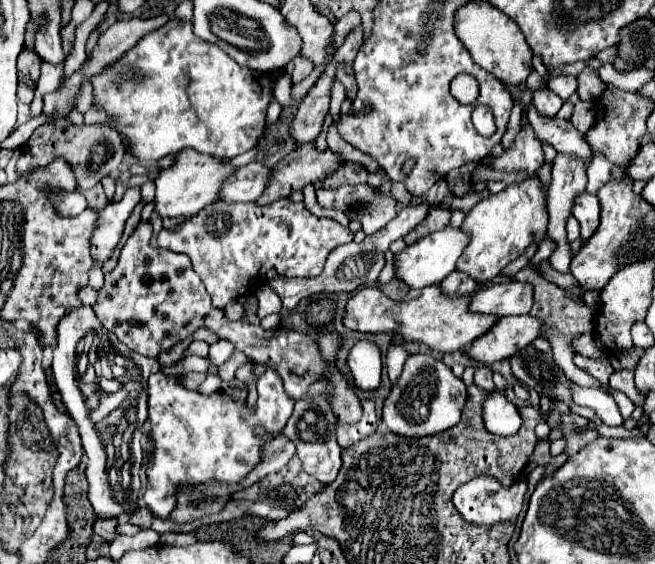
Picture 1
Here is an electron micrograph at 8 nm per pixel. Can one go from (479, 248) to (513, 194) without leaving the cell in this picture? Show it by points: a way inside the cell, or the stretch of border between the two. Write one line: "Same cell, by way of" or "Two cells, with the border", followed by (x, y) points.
Same cell, by way of (495, 221)

